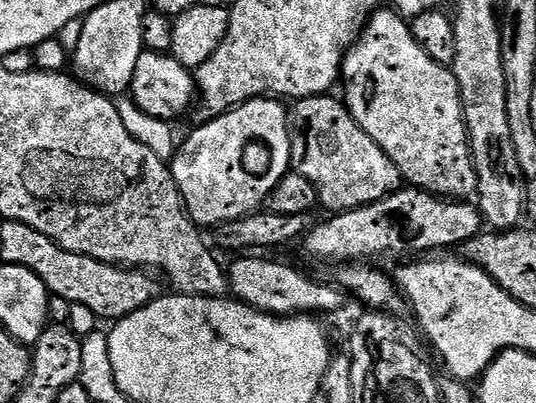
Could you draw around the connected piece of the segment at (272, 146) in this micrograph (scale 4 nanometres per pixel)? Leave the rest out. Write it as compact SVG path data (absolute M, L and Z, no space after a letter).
M277 98L248 100L206 124L197 124L194 132L180 141L176 155L171 160L173 177L179 186L181 201L189 218L198 226L220 226L229 220L250 215L268 201L271 190L291 171L291 138L289 137L289 112Z

